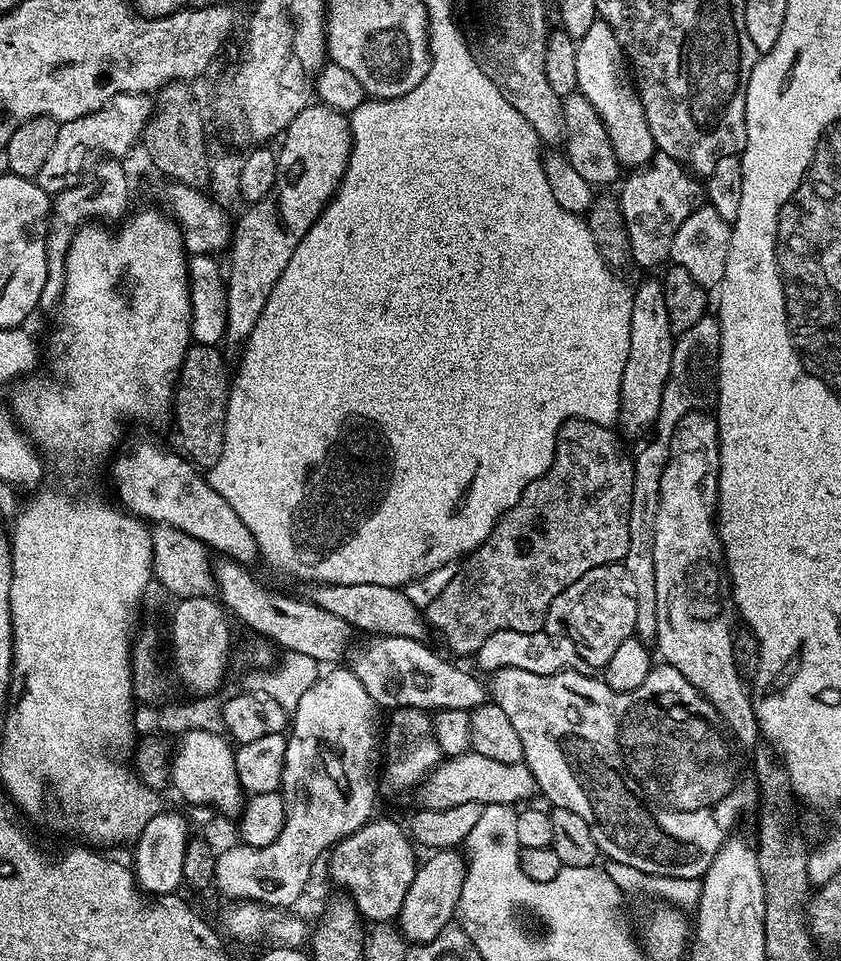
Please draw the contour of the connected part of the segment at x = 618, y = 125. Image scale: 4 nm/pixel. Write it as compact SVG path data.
M598 18L594 26L590 26L590 30L586 30L586 34L578 41L576 49L578 90L588 99L590 106L598 110L606 126L606 134L610 134L614 154L619 158L621 165L632 170L647 164L658 149L654 142L654 134L650 134L650 126L646 122L640 96L636 93L629 65L614 30L610 30L605 20Z

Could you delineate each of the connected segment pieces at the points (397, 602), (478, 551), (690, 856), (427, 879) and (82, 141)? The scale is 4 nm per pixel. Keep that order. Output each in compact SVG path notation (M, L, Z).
M356 580L352 584L321 584L313 583L307 599L317 604L322 610L330 614L338 614L353 629L364 631L364 634L379 634L382 636L401 636L424 640L426 620L421 609L414 602L408 600L407 591L400 588L391 588L371 580Z
M583 418L565 422L556 435L556 453L552 459L552 464L546 470L546 474L542 474L537 480L528 483L522 498L518 498L514 507L500 517L492 533L473 552L467 553L459 561L458 567L460 569L453 576L451 573L445 579L442 594L438 594L438 598L434 598L434 602L428 604L426 620L431 627L433 624L444 635L444 640L448 643L449 650L447 649L447 651L449 653L457 652L460 656L471 657L482 646L482 642L486 642L486 638L490 638L490 634L498 634L498 630L541 631L546 614L550 610L550 602L554 602L554 598L558 598L558 594L562 590L566 590L566 586L578 582L578 578L582 578L582 574L586 574L590 570L601 568L607 564L620 564L623 561L626 546L630 546L630 502L634 494L634 470L632 469L634 460L631 455L627 456L624 453L624 448L620 445L621 437L619 435L616 437L612 431L613 429L609 425L595 424Z
M660 662L646 674L646 682L638 686L638 690L619 692L610 690L603 679L594 678L592 674L578 674L577 672L559 672L558 674L530 674L530 670L518 670L517 668L498 668L491 673L490 696L495 704L502 710L506 710L506 718L514 730L518 730L518 738L522 738L522 750L524 751L523 763L534 774L539 795L549 800L549 805L566 810L574 810L574 814L580 815L586 826L590 826L590 834L594 834L594 842L601 853L609 857L609 861L632 866L636 870L644 871L647 875L672 876L674 879L700 880L708 867L714 862L724 841L729 839L732 827L736 819L747 808L755 809L758 804L758 785L750 771L749 765L744 765L742 749L736 743L733 735L728 730L728 725L710 706L710 702L674 666Z
M436 850L428 861L421 863L414 874L414 882L410 882L410 890L406 890L406 900L402 902L402 910L398 917L398 931L405 941L412 944L425 944L444 928L453 923L461 884L464 881L466 860L456 850Z
M127 92L118 94L109 104L82 118L63 121L58 130L58 139L46 157L46 163L34 178L36 185L46 193L55 194L72 188L80 181L80 177L85 175L89 167L88 159L91 156L99 157L103 154L108 158L124 158L135 144L137 147L141 143L144 126L153 115L154 100L151 95Z

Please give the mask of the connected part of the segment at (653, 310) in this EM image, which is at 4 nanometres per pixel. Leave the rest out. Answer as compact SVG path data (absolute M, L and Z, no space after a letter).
M659 279L644 280L635 285L632 293L632 313L630 314L630 354L626 354L626 370L622 370L622 390L620 391L619 427L624 427L623 435L640 436L651 429L658 418L658 410L662 406L662 390L666 386L666 378L670 374L672 361L672 345L674 333L670 326L670 314L666 314L666 294L663 283Z

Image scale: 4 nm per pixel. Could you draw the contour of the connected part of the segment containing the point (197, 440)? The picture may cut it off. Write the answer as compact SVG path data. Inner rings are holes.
M193 343L176 378L174 393L174 417L176 432L184 443L187 459L201 469L212 468L222 458L224 423L230 387L230 368L224 365L224 356L219 347L210 344Z

